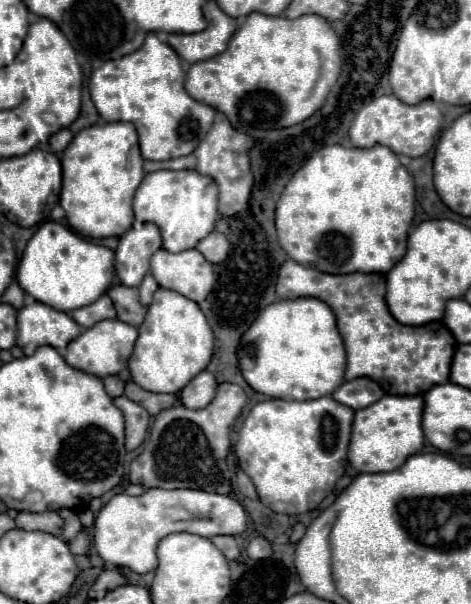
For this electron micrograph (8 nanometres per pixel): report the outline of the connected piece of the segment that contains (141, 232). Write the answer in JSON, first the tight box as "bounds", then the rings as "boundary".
{"bounds":[116,216,162,288],"boundary":[[[134,216],[132,227],[124,236],[120,236],[120,242],[118,242],[118,248],[116,248],[116,274],[120,278],[120,284],[136,288],[150,268],[152,254],[156,250],[160,250],[160,246],[162,246],[162,242],[160,242],[158,227],[154,226],[152,222],[138,222],[136,216]]]}

